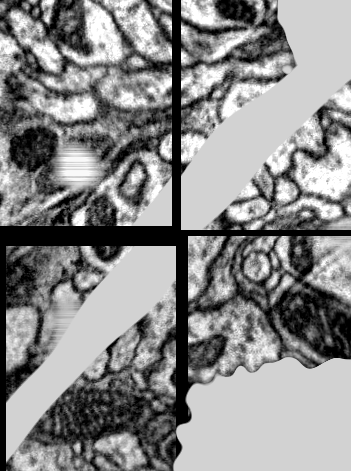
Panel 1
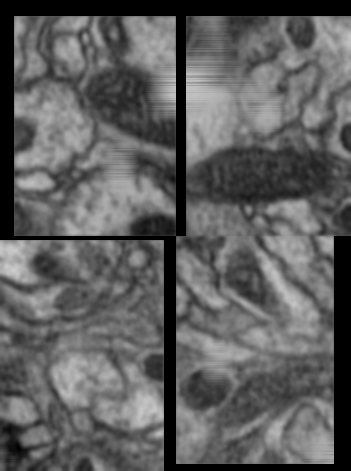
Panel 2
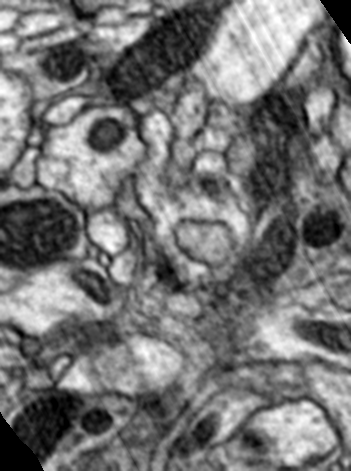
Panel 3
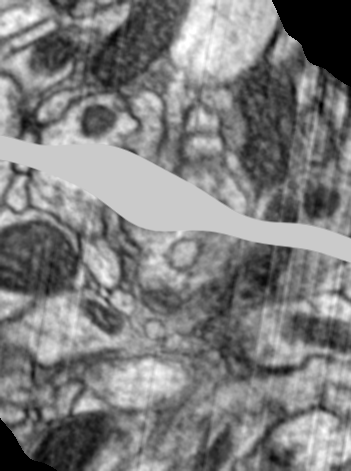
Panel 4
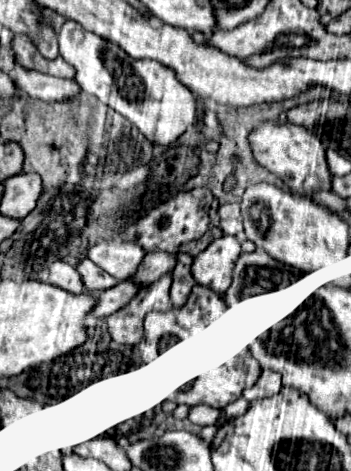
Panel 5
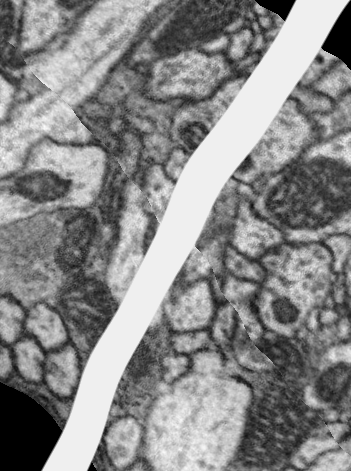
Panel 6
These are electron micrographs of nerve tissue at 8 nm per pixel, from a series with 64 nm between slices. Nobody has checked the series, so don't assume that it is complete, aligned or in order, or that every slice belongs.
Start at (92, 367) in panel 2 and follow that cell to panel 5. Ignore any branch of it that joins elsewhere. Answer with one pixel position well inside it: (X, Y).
(291, 151)

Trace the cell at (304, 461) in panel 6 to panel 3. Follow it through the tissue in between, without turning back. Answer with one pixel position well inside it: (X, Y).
(126, 35)

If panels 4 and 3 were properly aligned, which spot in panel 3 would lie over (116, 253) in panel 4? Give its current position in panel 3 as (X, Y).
(124, 218)

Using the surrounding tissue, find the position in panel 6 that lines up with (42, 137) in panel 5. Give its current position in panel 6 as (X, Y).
(12, 283)

